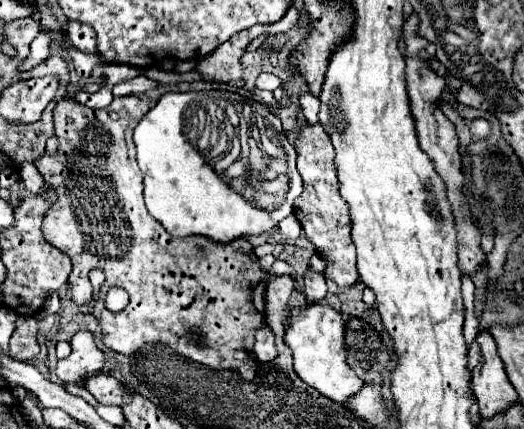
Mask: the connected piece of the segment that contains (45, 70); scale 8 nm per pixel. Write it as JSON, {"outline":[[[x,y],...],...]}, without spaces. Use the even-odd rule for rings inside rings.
{"outline":[[[49,57],[43,63],[33,68],[33,78],[45,75],[55,75],[59,79],[59,87],[67,87],[69,81],[69,69],[67,63],[61,57]]]}

